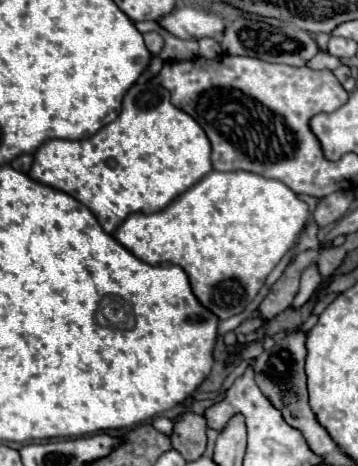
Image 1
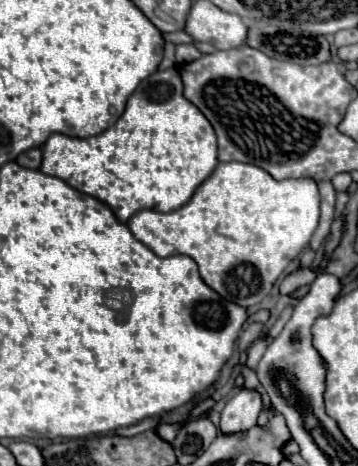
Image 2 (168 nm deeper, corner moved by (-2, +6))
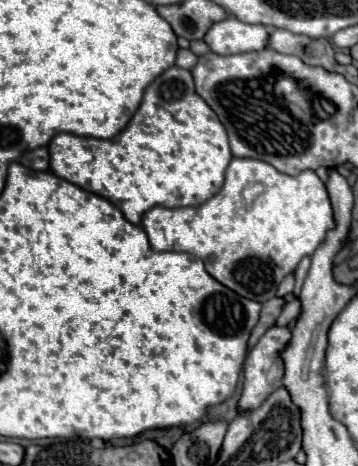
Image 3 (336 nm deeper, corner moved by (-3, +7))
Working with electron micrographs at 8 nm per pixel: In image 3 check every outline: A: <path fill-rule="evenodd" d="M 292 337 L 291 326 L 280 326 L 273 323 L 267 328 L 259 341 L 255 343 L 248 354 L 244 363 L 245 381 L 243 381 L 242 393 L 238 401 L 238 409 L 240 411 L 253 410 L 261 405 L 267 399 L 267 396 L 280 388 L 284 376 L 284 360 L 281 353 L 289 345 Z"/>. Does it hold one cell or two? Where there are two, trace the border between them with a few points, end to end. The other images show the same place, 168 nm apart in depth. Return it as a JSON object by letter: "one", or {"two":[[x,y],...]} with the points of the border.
{"A":"one"}

